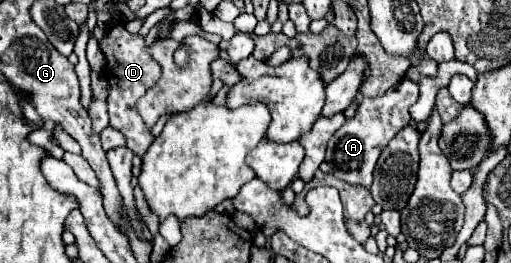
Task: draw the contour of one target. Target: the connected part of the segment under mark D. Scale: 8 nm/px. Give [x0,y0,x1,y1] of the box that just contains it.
[100,26,160,156]

